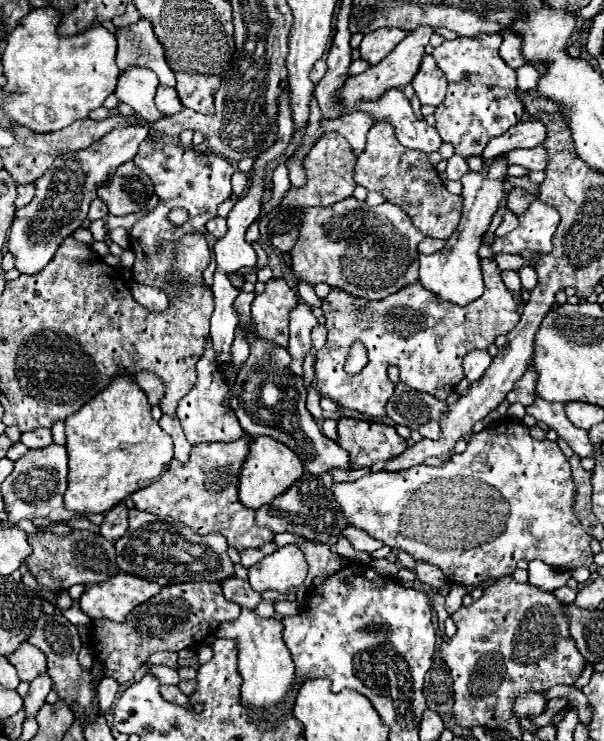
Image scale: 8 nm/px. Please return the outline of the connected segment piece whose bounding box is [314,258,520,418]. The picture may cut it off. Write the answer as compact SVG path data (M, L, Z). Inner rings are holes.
M484 258L482 272L486 290L468 306L456 306L440 300L420 282L372 304L332 288L330 294L322 300L328 340L324 348L316 352L314 364L316 388L320 394L332 398L340 406L358 410L366 418L382 418L384 406L394 394L394 382L388 378L386 368L396 366L400 370L400 382L446 400L464 378L462 358L470 350L486 350L490 344L494 344L496 336L508 334L520 320L516 310L518 300L504 286L496 262ZM354 340L362 340L370 362L362 374L350 376L344 372L344 362Z

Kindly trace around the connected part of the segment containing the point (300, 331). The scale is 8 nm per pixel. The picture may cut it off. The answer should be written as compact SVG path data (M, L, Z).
M300 302L292 312L290 312L290 342L288 342L288 350L294 358L292 362L292 372L302 376L302 362L304 356L310 352L312 348L312 340L310 340L310 332L312 328L318 324L316 316L312 314L312 306Z

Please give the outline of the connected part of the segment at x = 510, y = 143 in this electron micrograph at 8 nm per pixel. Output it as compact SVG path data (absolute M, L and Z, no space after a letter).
M526 118L522 122L518 122L516 126L512 126L506 134L492 138L482 154L484 160L496 158L500 154L506 154L510 150L516 148L534 148L538 144L542 144L546 140L546 128L540 120L534 118Z

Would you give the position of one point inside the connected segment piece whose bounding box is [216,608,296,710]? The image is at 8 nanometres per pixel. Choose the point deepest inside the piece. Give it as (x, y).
(264, 662)

